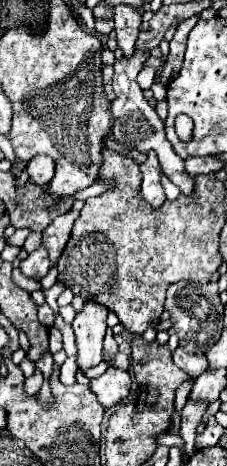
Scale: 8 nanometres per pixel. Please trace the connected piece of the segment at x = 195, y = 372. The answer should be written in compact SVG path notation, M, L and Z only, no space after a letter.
M178 347L172 353L172 359L184 373L188 373L194 379L208 369L208 361L206 361L204 353L186 353L182 347Z

